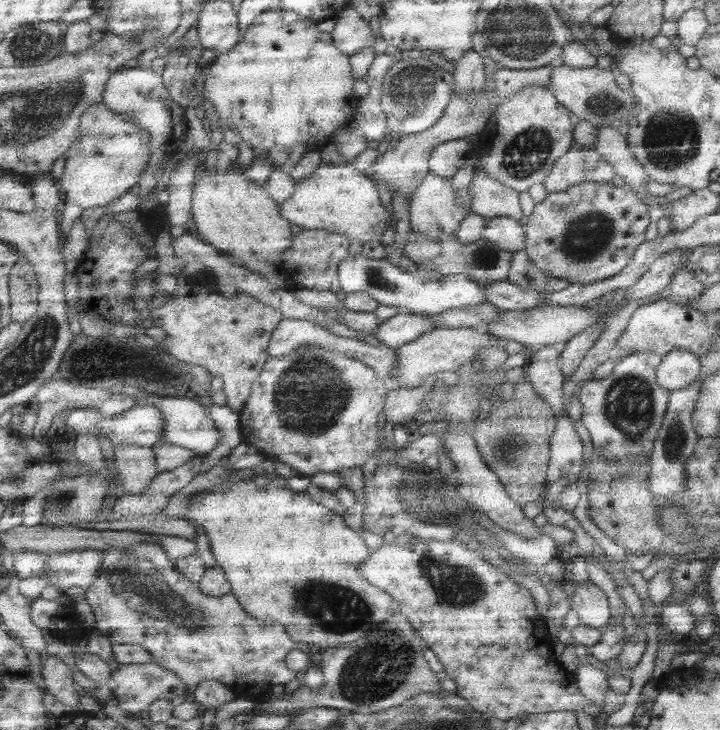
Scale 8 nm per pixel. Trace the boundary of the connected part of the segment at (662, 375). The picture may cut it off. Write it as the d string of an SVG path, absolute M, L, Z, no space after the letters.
M673 350L655 368L658 387L668 392L684 389L699 378L702 362L693 352Z

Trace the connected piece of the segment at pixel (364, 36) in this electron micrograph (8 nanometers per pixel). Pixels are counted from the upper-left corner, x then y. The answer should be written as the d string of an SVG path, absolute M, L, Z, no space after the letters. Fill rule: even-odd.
M352 8L343 9L337 18L337 24L333 28L332 34L336 40L338 48L352 56L374 46L374 36L366 20L360 18L360 14Z

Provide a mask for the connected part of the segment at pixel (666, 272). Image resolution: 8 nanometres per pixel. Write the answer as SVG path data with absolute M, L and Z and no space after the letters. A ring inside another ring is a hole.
M678 249L658 258L632 286L624 290L624 295L619 300L630 302L631 300L651 298L659 292L665 292L672 280L672 273L678 267L687 266L687 256L690 256L690 251Z

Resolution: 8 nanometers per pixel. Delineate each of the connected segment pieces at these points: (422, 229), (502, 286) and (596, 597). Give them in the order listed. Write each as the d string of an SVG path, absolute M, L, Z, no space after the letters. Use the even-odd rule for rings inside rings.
M428 174L423 182L409 198L410 224L414 232L420 232L428 240L438 239L440 235L454 233L468 212L471 212L471 198L468 188L456 193L452 188L452 180L442 176Z
M508 280L493 282L483 286L486 303L501 311L530 310L543 304L543 296L537 290L525 289Z
M565 582L570 596L571 610L578 614L580 624L604 630L611 619L606 594L591 582L572 584Z

